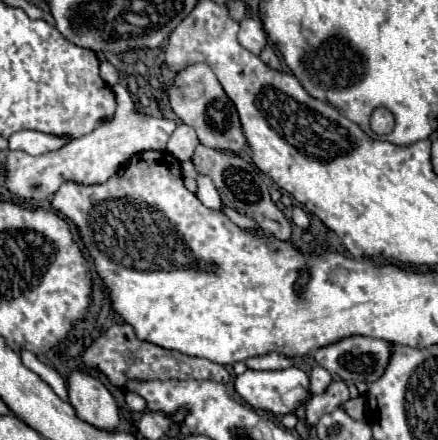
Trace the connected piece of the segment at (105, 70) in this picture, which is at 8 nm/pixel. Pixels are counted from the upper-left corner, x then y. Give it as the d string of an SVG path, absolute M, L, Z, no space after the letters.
M106 61L106 63L102 63L100 65L100 77L108 83L108 85L114 85L114 83L118 83L118 71Z

